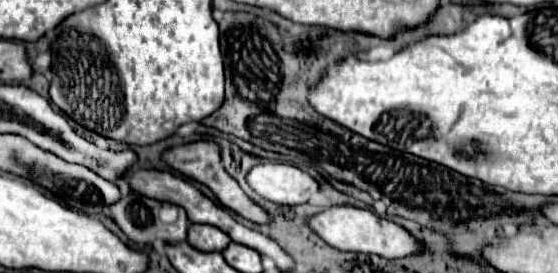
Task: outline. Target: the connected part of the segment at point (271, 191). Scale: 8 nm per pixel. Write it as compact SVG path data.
M264 162L246 176L250 188L274 204L304 204L318 190L318 182L292 164Z

